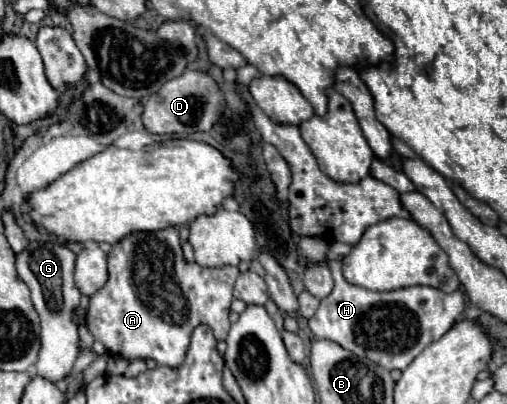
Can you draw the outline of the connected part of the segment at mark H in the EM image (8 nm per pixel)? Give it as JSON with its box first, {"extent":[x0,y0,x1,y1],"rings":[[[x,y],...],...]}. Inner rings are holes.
{"extent":[309,259,463,369],"rings":[[[341,259],[329,263],[335,287],[321,301],[309,327],[317,339],[329,339],[343,349],[365,357],[385,369],[405,369],[427,345],[443,337],[463,313],[463,293],[443,293],[435,287],[403,287],[389,293],[369,291],[343,279]]]}

